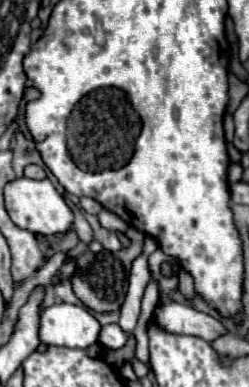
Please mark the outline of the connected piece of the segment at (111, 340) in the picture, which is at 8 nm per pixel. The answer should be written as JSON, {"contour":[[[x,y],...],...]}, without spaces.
{"contour":[[[116,323],[104,325],[100,329],[100,345],[106,347],[106,349],[120,349],[120,347],[124,347],[126,339],[128,339],[128,335]]]}

